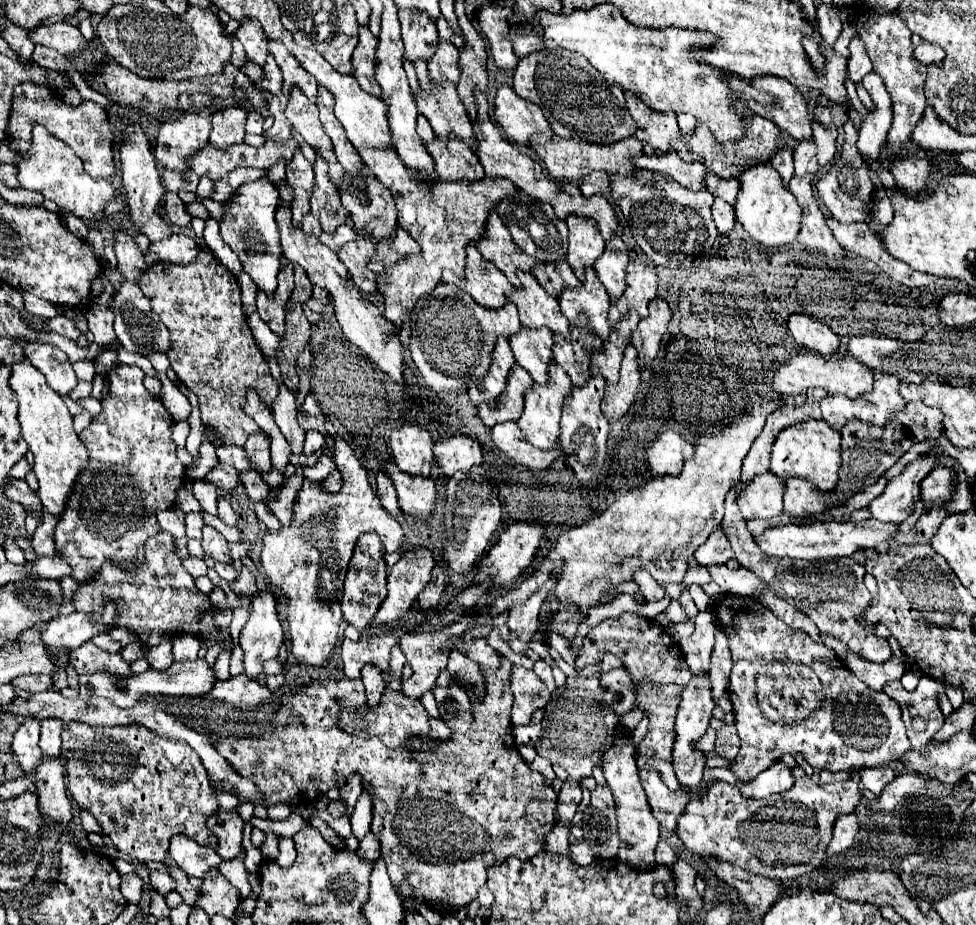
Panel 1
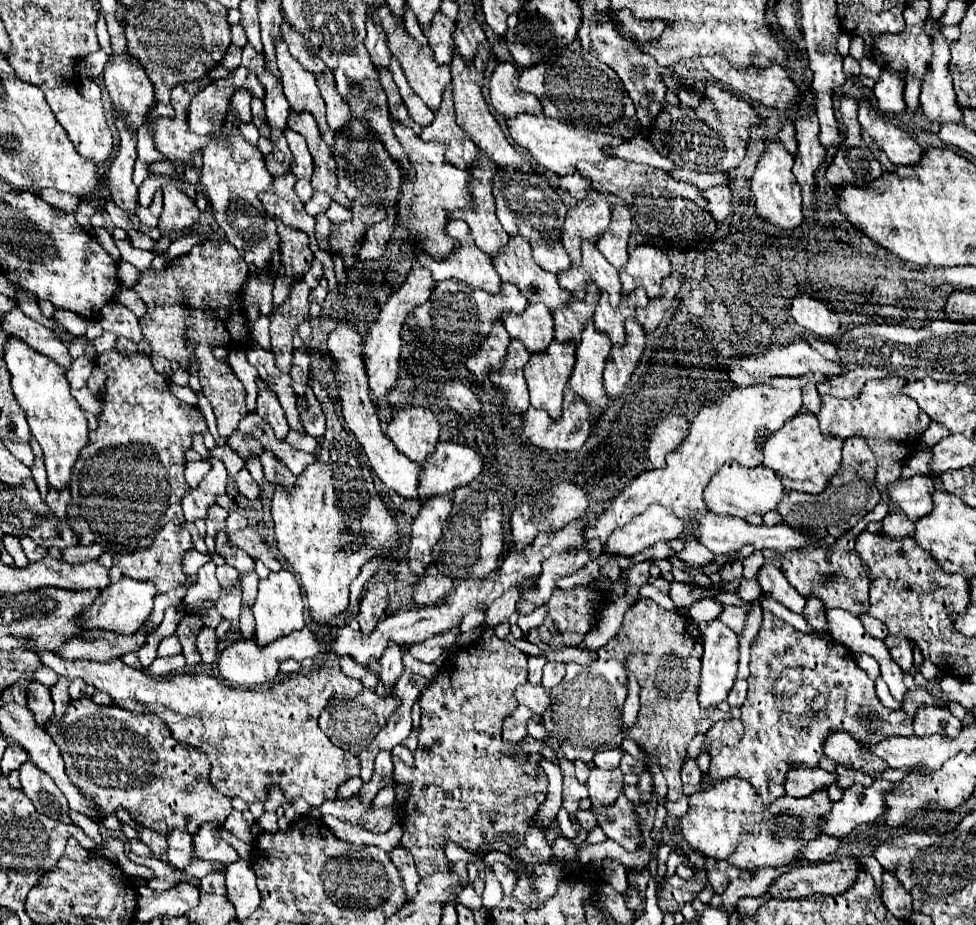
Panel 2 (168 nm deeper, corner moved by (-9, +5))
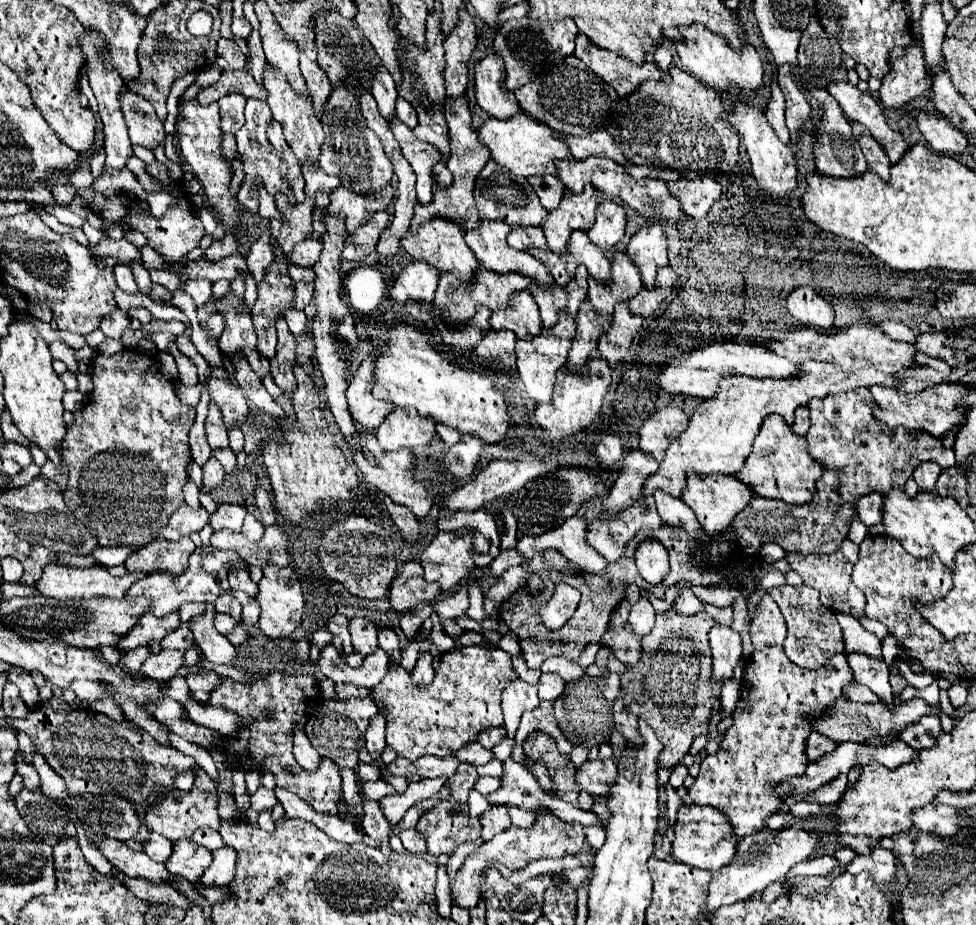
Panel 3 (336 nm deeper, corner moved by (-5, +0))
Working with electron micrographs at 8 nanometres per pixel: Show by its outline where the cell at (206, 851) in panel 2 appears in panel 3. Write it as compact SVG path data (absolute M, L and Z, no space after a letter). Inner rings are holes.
M179 840L173 842L173 854L167 860L165 868L175 878L185 878L187 882L195 884L199 876L203 876L203 870L211 864L213 856L207 848L191 842L191 840Z

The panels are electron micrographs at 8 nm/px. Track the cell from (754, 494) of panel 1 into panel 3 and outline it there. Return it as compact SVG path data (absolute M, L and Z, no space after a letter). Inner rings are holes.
M687 472L687 484L681 492L681 500L695 512L701 528L711 534L723 534L731 520L747 506L751 500L751 488L747 488L743 482L739 482L735 476L723 476L723 474L697 474Z

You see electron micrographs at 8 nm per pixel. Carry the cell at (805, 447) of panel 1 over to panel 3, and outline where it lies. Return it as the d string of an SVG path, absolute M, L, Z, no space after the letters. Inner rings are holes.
M771 414L763 420L753 450L745 460L743 468L735 474L735 478L747 484L757 496L783 500L789 504L807 504L815 494L815 482L819 480L821 474L823 474L823 466L809 456L807 440L803 436L797 436L783 422L781 416Z

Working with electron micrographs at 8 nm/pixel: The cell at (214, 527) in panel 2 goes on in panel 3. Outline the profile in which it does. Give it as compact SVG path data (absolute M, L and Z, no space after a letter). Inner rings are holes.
M221 504L211 514L211 526L213 526L213 530L227 528L231 532L241 532L245 514L247 514L245 506L239 506L239 504Z

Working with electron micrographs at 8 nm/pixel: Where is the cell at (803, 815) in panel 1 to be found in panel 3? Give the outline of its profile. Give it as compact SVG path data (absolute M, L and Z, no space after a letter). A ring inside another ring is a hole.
M681 806L675 824L675 838L671 848L671 858L675 862L683 862L695 868L719 870L727 866L735 856L737 838L727 822L727 816L711 806Z

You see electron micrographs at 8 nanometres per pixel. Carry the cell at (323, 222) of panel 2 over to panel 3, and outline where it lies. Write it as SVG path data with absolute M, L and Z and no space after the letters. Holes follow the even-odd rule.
M303 240L303 244L299 244L299 248L295 248L295 252L291 252L291 256L285 256L289 264L295 266L313 266L319 260L321 254L321 242L319 240Z

